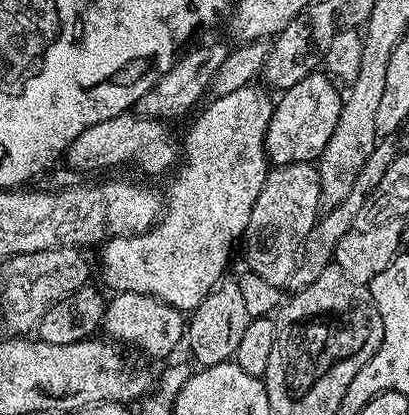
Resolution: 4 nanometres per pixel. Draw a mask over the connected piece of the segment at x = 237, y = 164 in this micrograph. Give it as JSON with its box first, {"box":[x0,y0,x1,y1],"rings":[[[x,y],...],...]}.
{"box":[101,85,275,313],"rings":[[[251,85],[244,89],[236,89],[236,93],[228,93],[227,95],[211,98],[209,102],[197,112],[197,115],[199,114],[198,120],[191,125],[190,132],[187,133],[186,139],[184,135],[184,142],[180,147],[180,162],[173,168],[172,174],[169,176],[169,179],[171,179],[170,184],[166,187],[167,199],[164,199],[164,214],[159,218],[157,224],[151,227],[149,231],[143,231],[141,235],[116,235],[114,238],[107,239],[101,244],[102,279],[111,287],[111,292],[127,291],[128,293],[144,293],[145,295],[156,297],[168,305],[172,305],[177,311],[192,313],[198,308],[200,301],[204,301],[204,297],[208,297],[210,292],[213,291],[219,283],[223,282],[225,275],[222,274],[225,273],[226,266],[230,263],[230,254],[233,253],[234,246],[236,246],[237,243],[239,246],[240,240],[245,236],[248,217],[252,217],[252,205],[256,205],[256,197],[260,197],[260,189],[266,180],[268,170],[268,160],[266,158],[266,130],[268,129],[268,121],[272,121],[274,105],[275,100],[272,98],[271,92],[267,90],[265,86]]]}

